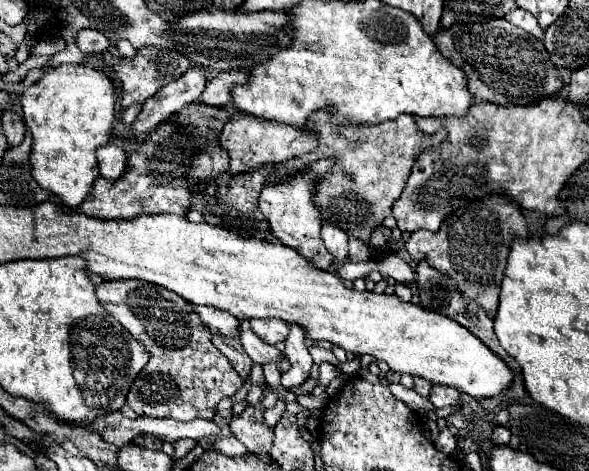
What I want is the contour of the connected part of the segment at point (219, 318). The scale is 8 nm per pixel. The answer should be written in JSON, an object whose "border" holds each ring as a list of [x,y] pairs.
{"border":[[[193,306],[195,312],[201,316],[203,324],[215,334],[223,334],[223,336],[237,336],[239,330],[239,322],[235,320],[235,316],[231,316],[229,312],[217,310],[217,308],[207,308],[207,306]]]}

